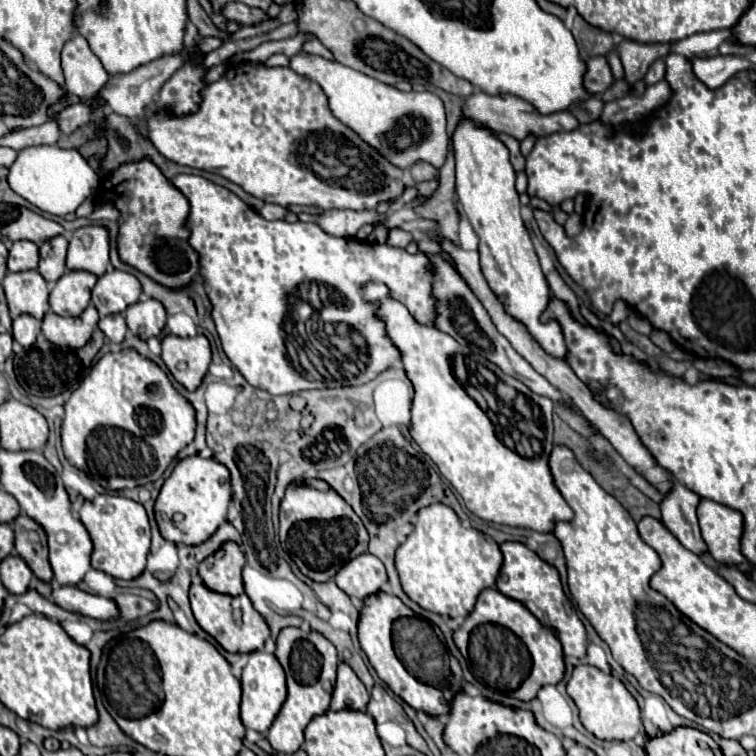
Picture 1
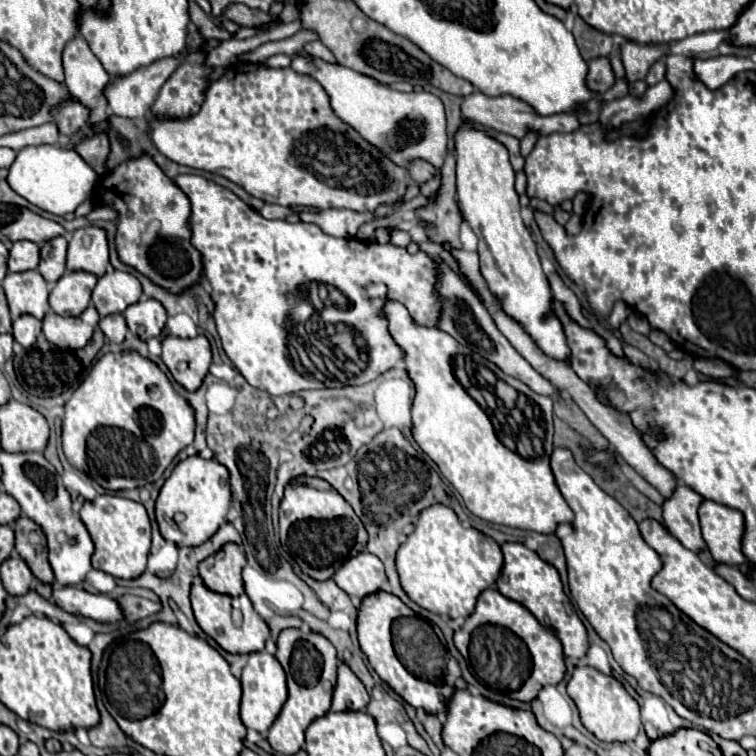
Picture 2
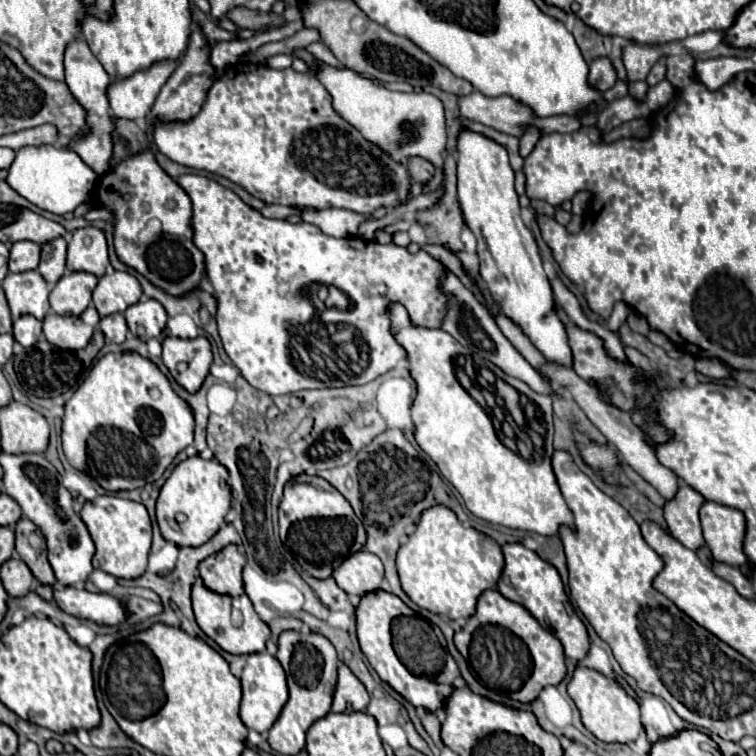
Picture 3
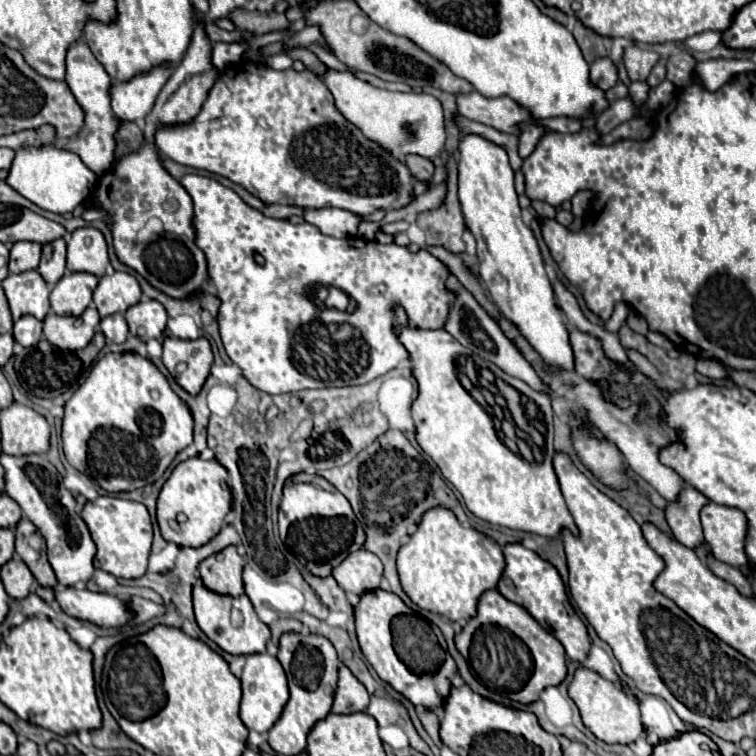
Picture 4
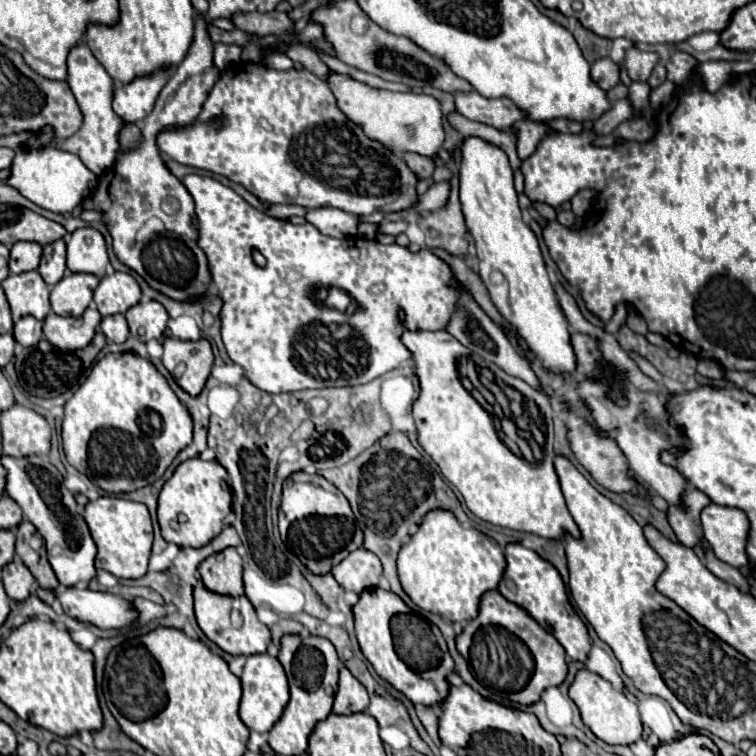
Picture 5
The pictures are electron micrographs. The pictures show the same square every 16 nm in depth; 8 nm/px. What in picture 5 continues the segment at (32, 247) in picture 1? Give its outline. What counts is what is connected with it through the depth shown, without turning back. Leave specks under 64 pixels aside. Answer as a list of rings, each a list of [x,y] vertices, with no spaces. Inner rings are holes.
[[[16,242],[10,248],[10,272],[22,274],[28,270],[36,270],[40,264],[42,246],[36,242]]]

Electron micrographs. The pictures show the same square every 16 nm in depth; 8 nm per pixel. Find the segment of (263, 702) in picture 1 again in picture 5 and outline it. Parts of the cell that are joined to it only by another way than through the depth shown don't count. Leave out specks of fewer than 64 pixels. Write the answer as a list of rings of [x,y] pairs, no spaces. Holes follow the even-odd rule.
[[[254,654],[248,656],[244,672],[242,672],[242,700],[240,700],[240,718],[242,722],[256,732],[268,732],[274,722],[282,716],[290,692],[288,692],[288,678],[278,662],[278,658],[272,658],[270,654]]]

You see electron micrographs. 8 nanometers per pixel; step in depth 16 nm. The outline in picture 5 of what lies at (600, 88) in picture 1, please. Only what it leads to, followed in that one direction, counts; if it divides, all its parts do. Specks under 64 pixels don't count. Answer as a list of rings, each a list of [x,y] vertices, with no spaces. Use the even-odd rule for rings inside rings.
[[[600,58],[592,64],[592,80],[602,90],[610,90],[620,82],[620,66],[610,58]]]

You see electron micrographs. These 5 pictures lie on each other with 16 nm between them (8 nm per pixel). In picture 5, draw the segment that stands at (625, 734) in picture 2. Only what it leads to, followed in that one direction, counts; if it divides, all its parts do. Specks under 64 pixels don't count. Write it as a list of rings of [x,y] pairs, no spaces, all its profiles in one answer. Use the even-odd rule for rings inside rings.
[[[580,670],[576,674],[574,684],[570,686],[570,698],[576,702],[580,708],[584,724],[606,744],[620,744],[620,746],[630,746],[640,740],[642,736],[642,724],[640,724],[640,714],[634,702],[630,702],[624,694],[616,692],[610,682],[606,682],[602,676],[592,674],[590,670]]]

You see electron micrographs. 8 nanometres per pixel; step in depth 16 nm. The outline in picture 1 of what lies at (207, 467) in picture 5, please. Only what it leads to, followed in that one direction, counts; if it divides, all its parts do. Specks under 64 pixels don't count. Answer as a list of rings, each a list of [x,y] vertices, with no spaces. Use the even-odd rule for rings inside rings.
[[[200,456],[180,460],[172,474],[166,478],[154,506],[162,538],[184,546],[202,544],[226,520],[230,496],[232,496],[230,472],[218,460],[214,458],[206,460]]]

